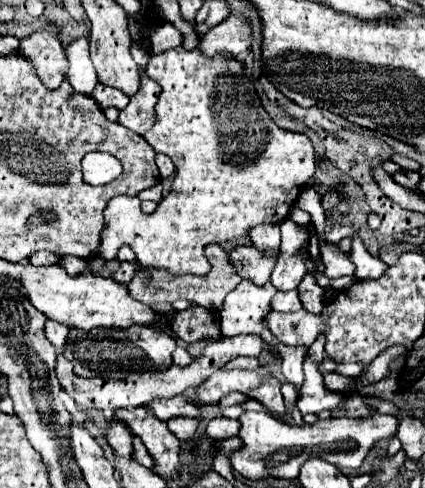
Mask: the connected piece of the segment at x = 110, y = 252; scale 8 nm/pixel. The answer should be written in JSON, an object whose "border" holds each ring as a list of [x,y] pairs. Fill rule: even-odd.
{"border":[[[179,45],[175,49],[149,55],[145,73],[157,81],[163,91],[159,95],[159,103],[155,105],[155,125],[143,137],[155,153],[163,153],[175,163],[173,187],[151,214],[141,210],[141,201],[137,196],[119,195],[111,199],[107,211],[104,211],[107,227],[101,232],[99,257],[113,260],[122,245],[129,245],[145,271],[165,269],[171,277],[205,277],[211,271],[211,263],[205,257],[207,245],[247,241],[249,229],[265,223],[281,223],[289,217],[301,193],[301,185],[305,185],[315,173],[315,149],[305,133],[293,133],[277,127],[263,109],[255,91],[255,81],[245,75],[245,65],[239,59],[227,59],[221,55],[207,57],[199,47],[187,51]]]}

